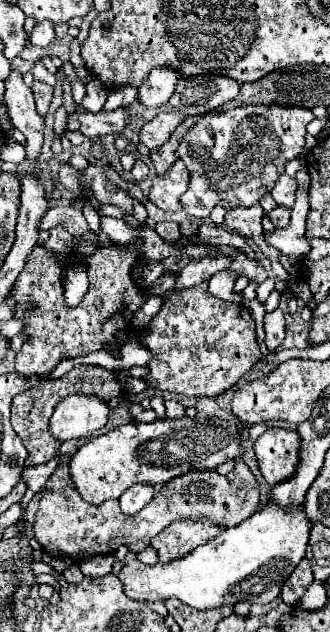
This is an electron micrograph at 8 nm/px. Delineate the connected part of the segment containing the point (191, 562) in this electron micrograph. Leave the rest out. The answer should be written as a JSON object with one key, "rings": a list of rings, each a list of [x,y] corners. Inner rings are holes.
{"rings":[[[272,502],[272,510],[260,510],[260,514],[246,518],[242,524],[224,528],[216,540],[196,548],[180,560],[148,566],[134,558],[122,566],[118,578],[126,596],[138,602],[178,598],[196,610],[236,602],[268,604],[280,594],[282,584],[304,558],[310,528],[312,522],[302,506],[282,508]]]}

